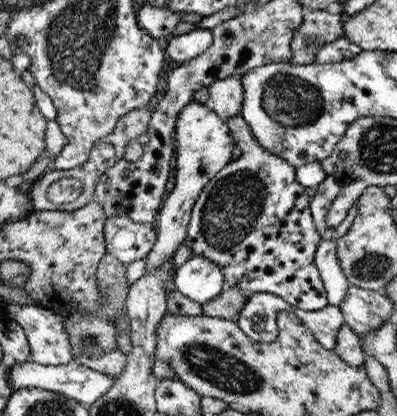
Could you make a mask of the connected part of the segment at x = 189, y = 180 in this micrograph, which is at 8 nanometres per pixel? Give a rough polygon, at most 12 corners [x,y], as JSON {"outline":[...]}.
{"outline":[[194,100],[175,124],[174,190],[146,273],[183,244],[198,195],[232,161],[227,121]]}

